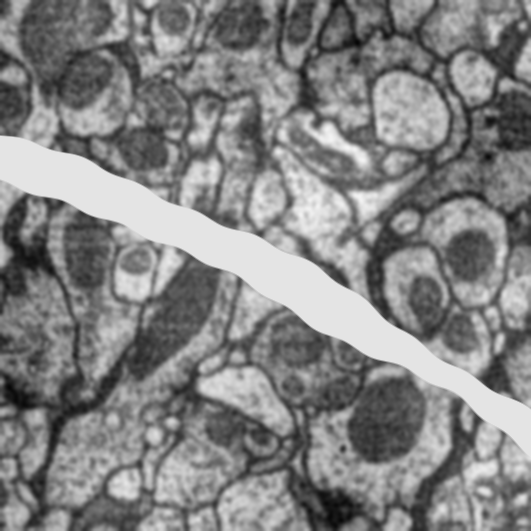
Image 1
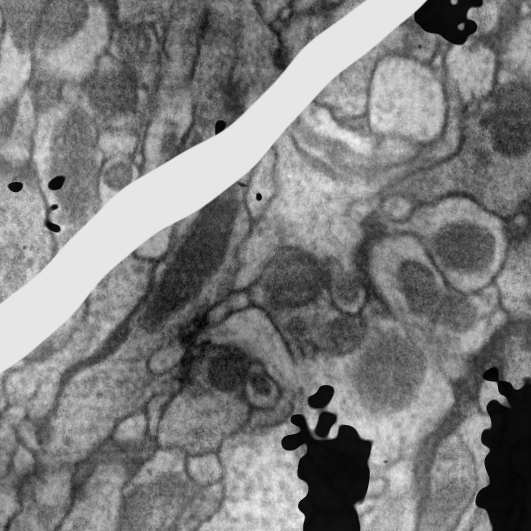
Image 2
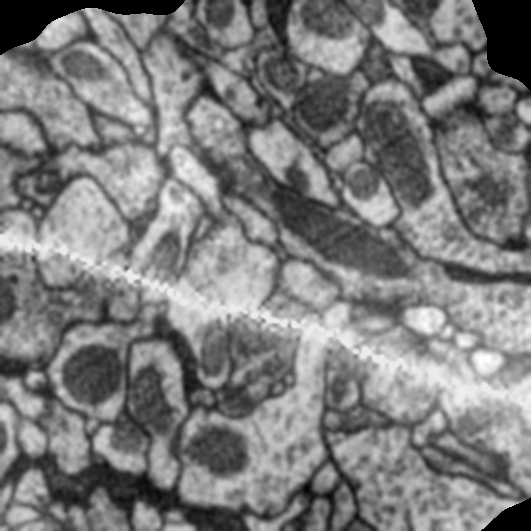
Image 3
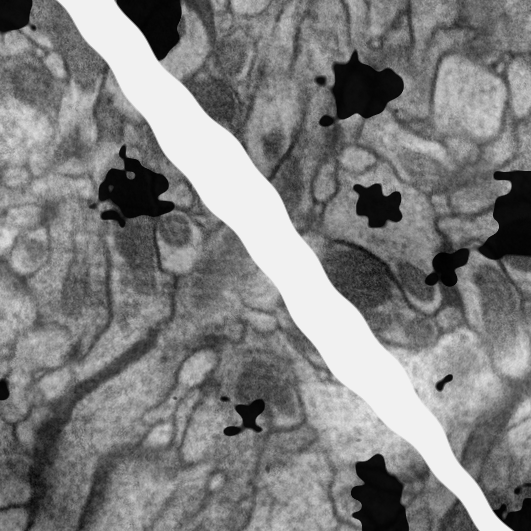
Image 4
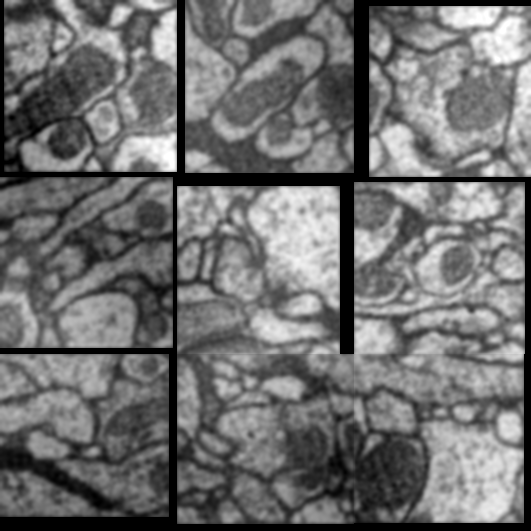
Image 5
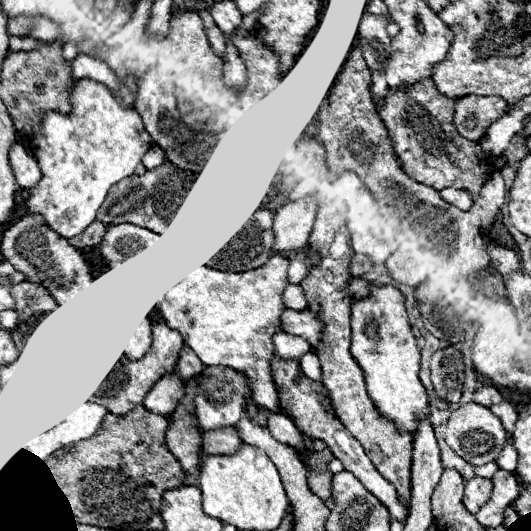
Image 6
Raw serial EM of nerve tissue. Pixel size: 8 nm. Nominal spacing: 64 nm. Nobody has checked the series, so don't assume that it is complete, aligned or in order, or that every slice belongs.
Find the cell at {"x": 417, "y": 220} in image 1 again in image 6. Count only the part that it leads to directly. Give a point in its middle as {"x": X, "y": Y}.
{"x": 164, "y": 395}

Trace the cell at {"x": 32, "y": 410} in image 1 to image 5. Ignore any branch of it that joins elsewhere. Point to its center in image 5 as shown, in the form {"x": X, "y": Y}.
{"x": 150, "y": 480}

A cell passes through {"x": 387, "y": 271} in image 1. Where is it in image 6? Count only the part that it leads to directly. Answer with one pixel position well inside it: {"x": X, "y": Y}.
{"x": 46, "y": 259}

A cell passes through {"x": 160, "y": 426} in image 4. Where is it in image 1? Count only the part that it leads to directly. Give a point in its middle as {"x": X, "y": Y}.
{"x": 124, "y": 487}

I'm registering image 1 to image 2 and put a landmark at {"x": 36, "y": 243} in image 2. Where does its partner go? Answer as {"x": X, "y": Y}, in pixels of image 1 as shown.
{"x": 57, "y": 325}

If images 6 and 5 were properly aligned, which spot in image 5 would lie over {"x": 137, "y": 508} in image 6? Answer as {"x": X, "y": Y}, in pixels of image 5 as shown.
{"x": 488, "y": 88}

